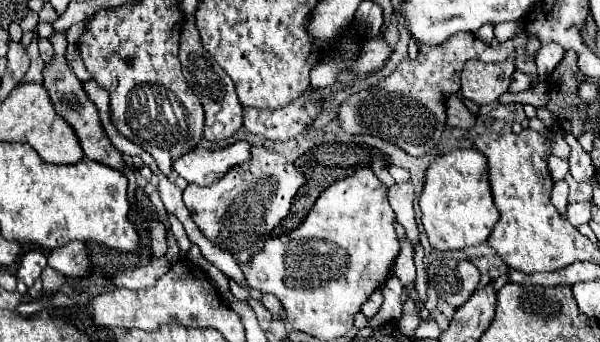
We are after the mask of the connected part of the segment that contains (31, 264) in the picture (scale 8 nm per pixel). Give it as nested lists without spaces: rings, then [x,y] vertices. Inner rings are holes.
[[[32,249],[32,251],[24,253],[16,277],[18,277],[18,281],[24,281],[28,287],[32,287],[34,281],[44,271],[44,267],[46,267],[46,255],[40,249]]]

